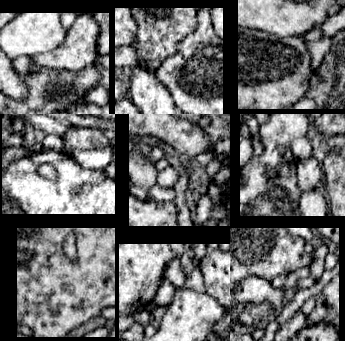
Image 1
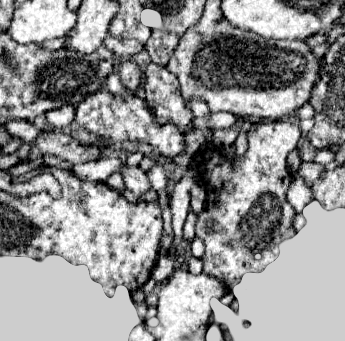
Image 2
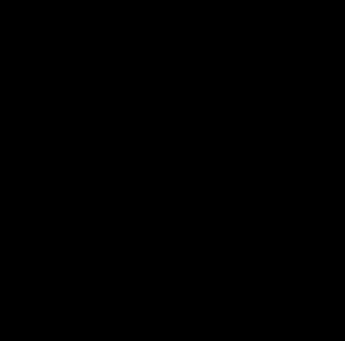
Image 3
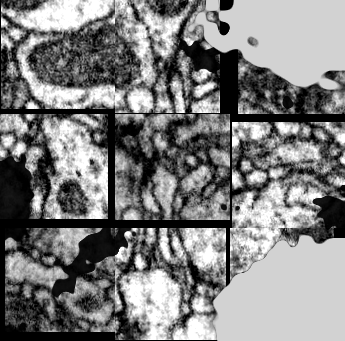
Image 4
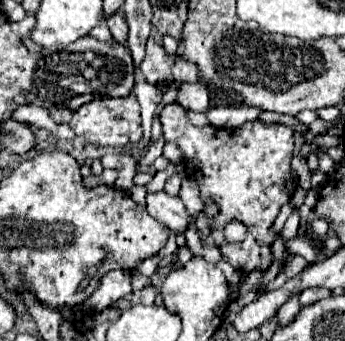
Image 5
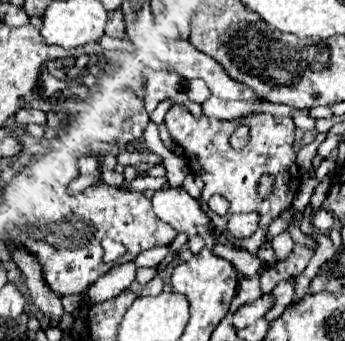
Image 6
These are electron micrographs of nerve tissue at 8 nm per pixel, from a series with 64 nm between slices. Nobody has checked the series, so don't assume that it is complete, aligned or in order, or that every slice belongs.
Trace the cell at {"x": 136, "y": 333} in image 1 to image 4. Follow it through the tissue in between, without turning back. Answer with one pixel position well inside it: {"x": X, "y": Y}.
{"x": 199, "y": 305}

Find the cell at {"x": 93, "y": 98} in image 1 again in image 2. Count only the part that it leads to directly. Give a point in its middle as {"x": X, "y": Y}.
{"x": 113, "y": 85}

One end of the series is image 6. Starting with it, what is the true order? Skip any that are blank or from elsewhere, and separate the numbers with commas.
6, 5, 4, 2, 1

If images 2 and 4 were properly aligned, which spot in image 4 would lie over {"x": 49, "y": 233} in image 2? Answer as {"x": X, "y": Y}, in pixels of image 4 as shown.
{"x": 284, "y": 228}

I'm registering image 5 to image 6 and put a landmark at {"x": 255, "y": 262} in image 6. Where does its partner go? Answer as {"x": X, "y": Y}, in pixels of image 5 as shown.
{"x": 251, "y": 267}

